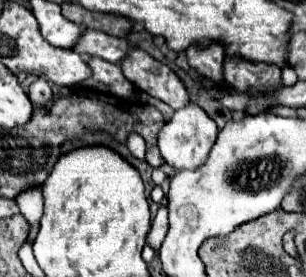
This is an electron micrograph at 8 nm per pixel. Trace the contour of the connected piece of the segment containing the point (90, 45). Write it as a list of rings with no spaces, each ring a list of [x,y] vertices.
[[[86,29],[84,37],[80,37],[78,45],[76,45],[76,53],[80,53],[82,57],[100,57],[104,61],[110,63],[120,63],[128,57],[128,41],[126,41],[126,49],[118,49],[120,47],[120,39],[110,37],[102,31],[94,31],[94,29]]]

